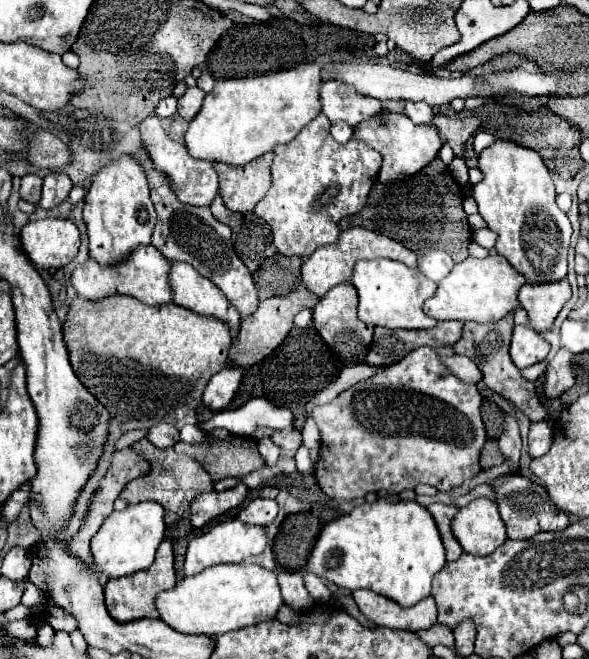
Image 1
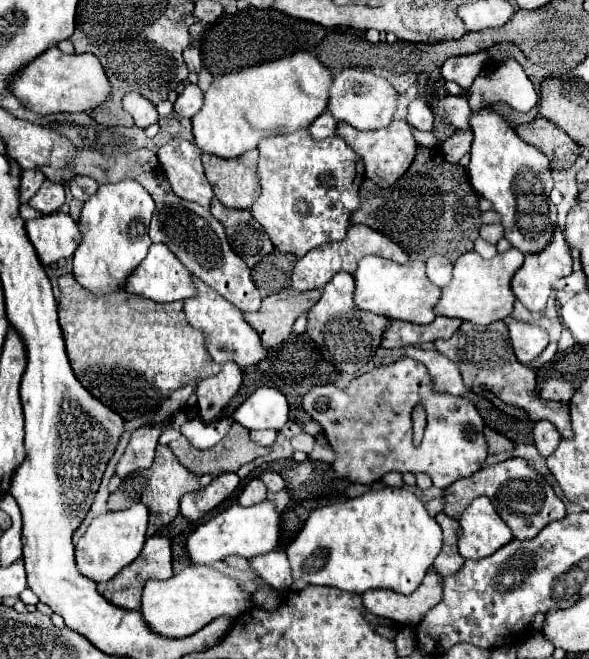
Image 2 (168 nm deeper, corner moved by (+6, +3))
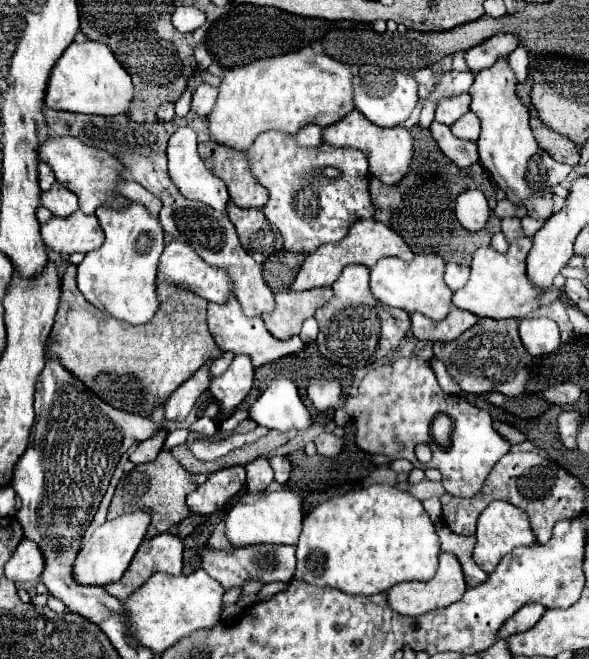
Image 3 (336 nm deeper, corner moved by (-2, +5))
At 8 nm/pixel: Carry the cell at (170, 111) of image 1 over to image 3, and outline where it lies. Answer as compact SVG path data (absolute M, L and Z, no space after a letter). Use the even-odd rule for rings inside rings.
M184 91L184 95L174 103L174 107L176 107L176 117L188 115L188 111L190 111L190 99L192 99L192 93L190 93L190 91Z

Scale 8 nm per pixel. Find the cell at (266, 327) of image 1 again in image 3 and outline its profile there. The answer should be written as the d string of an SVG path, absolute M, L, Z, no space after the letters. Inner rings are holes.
M318 287L308 291L282 291L276 295L276 309L262 315L266 329L280 341L286 341L300 333L304 319L312 317L316 309L328 303L332 287Z

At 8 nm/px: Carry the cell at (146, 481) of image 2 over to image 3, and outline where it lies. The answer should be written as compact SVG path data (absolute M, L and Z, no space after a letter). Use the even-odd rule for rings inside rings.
M162 449L156 461L148 465L136 465L132 473L128 473L114 493L114 499L108 509L108 519L114 519L122 513L132 511L146 511L152 517L152 523L148 527L146 537L156 537L160 533L166 533L172 525L184 521L190 515L190 507L186 505L186 495L196 491L196 483L190 481L190 473L178 463L178 459L172 455L170 449Z

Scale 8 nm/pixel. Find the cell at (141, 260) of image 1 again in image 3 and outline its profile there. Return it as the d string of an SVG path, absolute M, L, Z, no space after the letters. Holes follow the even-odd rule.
M170 241L164 247L164 253L158 261L158 273L164 275L170 283L176 287L188 289L206 301L222 303L228 299L230 291L230 279L220 269L208 267L194 251L188 247L188 243L182 241Z

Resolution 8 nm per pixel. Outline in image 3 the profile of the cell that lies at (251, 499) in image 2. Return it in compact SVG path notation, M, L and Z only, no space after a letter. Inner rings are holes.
M260 457L260 459L254 459L252 463L246 465L246 473L248 473L248 491L250 493L264 493L270 483L274 481L274 473L272 473L272 467L270 463Z

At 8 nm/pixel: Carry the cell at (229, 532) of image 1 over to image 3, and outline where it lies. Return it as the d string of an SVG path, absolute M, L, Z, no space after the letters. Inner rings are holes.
M266 491L260 495L242 495L224 517L224 533L232 547L248 547L258 543L296 545L302 529L302 499L288 491Z

